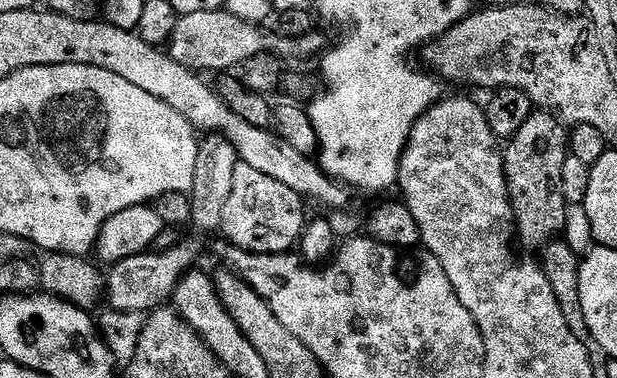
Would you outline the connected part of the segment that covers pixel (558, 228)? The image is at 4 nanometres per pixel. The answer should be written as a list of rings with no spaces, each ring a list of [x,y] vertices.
[[[532,111],[531,116],[517,130],[517,134],[506,141],[503,152],[503,169],[507,179],[507,199],[511,201],[511,219],[517,240],[527,248],[542,250],[562,233],[567,213],[567,199],[561,190],[561,166],[565,166],[569,155],[569,132],[552,113]]]

